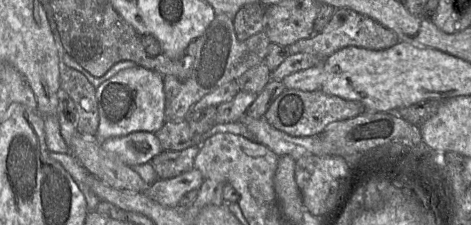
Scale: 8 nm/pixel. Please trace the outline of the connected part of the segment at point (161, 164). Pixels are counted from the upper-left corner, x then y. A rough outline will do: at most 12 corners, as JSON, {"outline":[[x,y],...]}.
{"outline":[[198,146],[162,151],[150,163],[159,179],[193,169]]}

